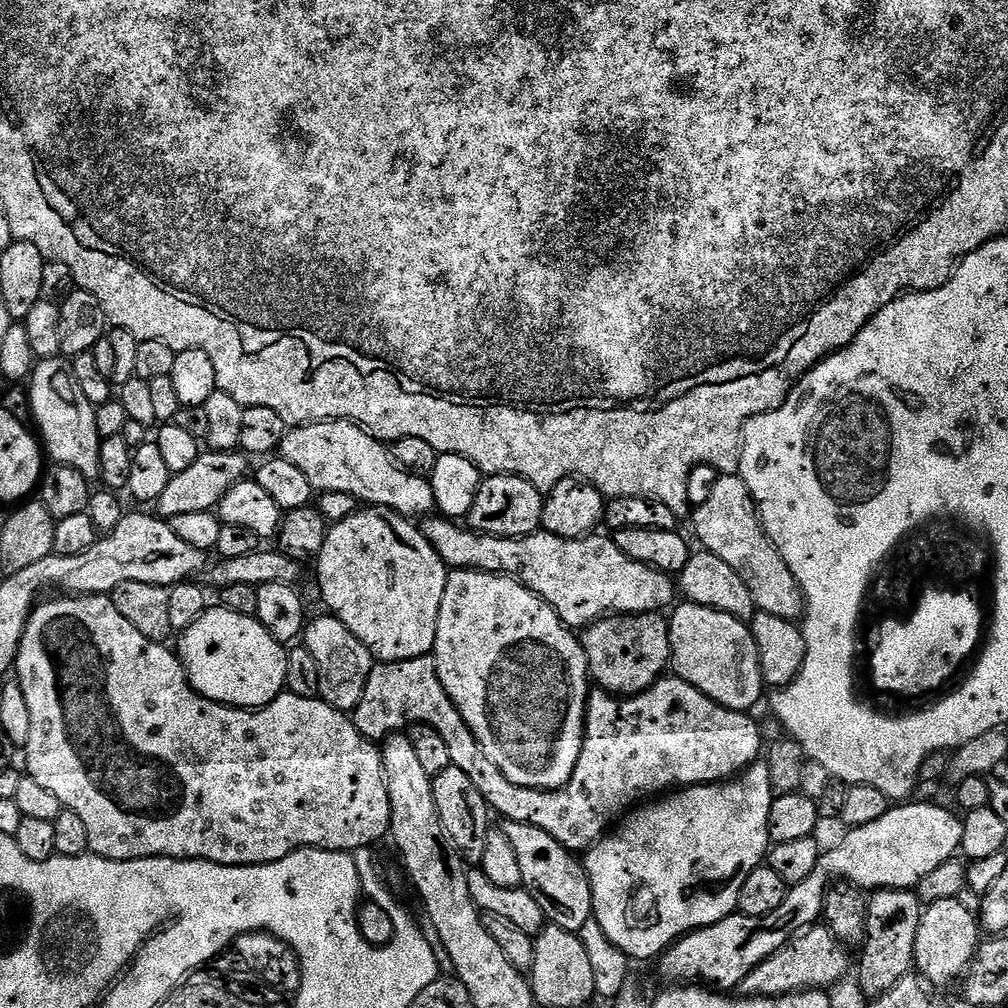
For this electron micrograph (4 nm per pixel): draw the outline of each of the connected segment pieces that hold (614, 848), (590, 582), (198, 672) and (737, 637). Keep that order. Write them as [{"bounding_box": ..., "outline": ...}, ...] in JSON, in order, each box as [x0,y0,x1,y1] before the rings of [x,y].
[{"bounding_box":[582,762,774,961],"outline":[[[757,762],[748,765],[735,778],[729,778],[715,784],[684,786],[663,798],[653,799],[651,802],[629,811],[619,821],[618,826],[613,827],[611,831],[601,836],[599,842],[592,845],[582,856],[584,872],[588,876],[590,890],[592,891],[592,914],[598,924],[602,926],[606,938],[613,943],[614,947],[624,952],[633,961],[652,959],[652,961],[655,961],[663,956],[681,936],[687,936],[689,932],[697,932],[699,928],[717,924],[722,918],[733,915],[738,909],[738,894],[742,890],[742,882],[746,882],[746,878],[750,878],[750,874],[754,869],[765,863],[770,851],[768,823],[770,822],[770,806],[773,799],[774,793],[767,763]]]},{"bounding_box":[422,514,678,630],"outline":[[[439,514],[429,515],[422,524],[425,538],[449,569],[475,568],[495,572],[497,576],[511,576],[535,596],[541,596],[567,628],[583,630],[609,614],[660,614],[677,603],[678,584],[669,573],[634,562],[634,558],[618,550],[615,539],[607,540],[601,534],[571,540],[541,530],[515,540],[481,536],[460,526]]]},{"bounding_box":[178,607,288,710],"outline":[[[209,607],[189,628],[183,629],[178,647],[181,664],[194,691],[229,708],[255,710],[266,707],[286,688],[288,652],[255,616]]]},{"bounding_box":[668,602,766,712],"outline":[[[680,602],[671,609],[668,633],[672,647],[670,668],[715,704],[735,712],[748,712],[766,692],[760,659],[751,627],[722,610]]]}]

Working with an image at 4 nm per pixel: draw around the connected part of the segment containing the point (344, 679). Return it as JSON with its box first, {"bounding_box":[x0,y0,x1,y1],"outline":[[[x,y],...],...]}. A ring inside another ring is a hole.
{"bounding_box":[302,614,374,714],"outline":[[[323,614],[317,620],[309,619],[302,637],[303,647],[314,654],[318,662],[318,670],[322,670],[322,686],[319,699],[324,700],[331,708],[348,714],[362,702],[362,690],[366,690],[368,675],[374,663],[374,657],[337,616]]]}

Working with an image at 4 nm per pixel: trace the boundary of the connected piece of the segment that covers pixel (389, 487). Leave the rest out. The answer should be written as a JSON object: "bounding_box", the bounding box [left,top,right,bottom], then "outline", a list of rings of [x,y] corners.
{"bounding_box":[278,420,436,517],"outline":[[[323,420],[287,429],[278,449],[286,462],[294,462],[317,493],[354,494],[358,502],[378,508],[392,508],[400,516],[427,517],[436,512],[431,479],[400,467],[391,451],[372,433],[350,420]]]}

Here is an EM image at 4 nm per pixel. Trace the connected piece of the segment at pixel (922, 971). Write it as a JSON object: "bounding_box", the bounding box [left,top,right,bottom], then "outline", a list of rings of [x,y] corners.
{"bounding_box":[915,899,982,985],"outline":[[[959,899],[934,902],[923,909],[916,939],[915,967],[919,975],[934,985],[952,984],[961,979],[972,967],[976,953],[982,943],[982,929],[977,917],[960,904]]]}

